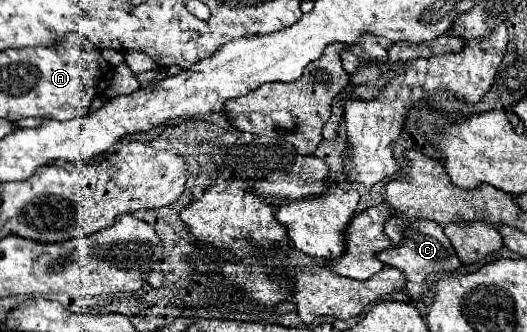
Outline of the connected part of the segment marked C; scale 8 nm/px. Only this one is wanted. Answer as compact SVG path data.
M411 223L411 227L405 231L405 243L401 243L397 247L391 247L387 251L381 251L377 257L385 265L397 267L405 273L405 277L407 277L407 287L405 289L417 301L421 301L421 297L423 297L423 287L425 287L425 281L429 279L429 275L451 273L451 271L457 271L461 267L461 261L457 259L453 245L445 237L443 229L437 227L435 223Z

